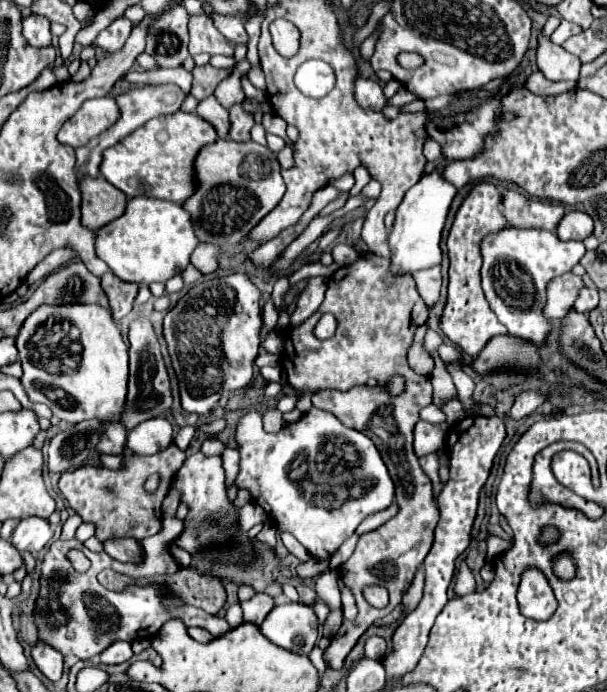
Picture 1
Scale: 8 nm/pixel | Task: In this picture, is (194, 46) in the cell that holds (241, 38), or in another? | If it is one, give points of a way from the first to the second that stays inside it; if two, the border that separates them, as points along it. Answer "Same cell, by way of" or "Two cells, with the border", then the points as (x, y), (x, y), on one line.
Two cells, with the border (211, 17), (217, 30), (229, 41)

